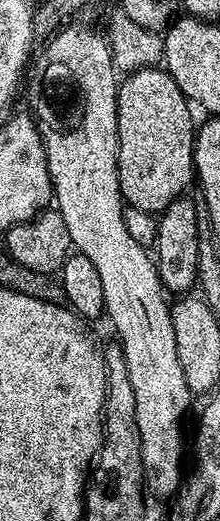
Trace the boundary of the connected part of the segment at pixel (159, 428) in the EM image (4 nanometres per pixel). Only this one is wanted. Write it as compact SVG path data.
M67 26L62 28L60 31L54 33L53 36L49 37L45 41L46 44L42 48L42 53L38 56L38 68L31 67L28 72L28 80L30 76L30 85L26 88L26 100L30 103L29 111L32 113L34 118L34 123L38 126L38 132L42 136L42 141L46 147L46 161L48 162L48 170L50 171L50 182L52 185L52 196L56 201L56 210L64 218L64 226L68 226L68 234L70 235L70 243L73 245L77 251L83 252L90 261L92 261L92 266L96 266L96 271L100 273L100 283L104 285L104 302L106 303L105 315L110 316L110 320L114 323L114 328L118 331L118 336L116 336L117 343L122 345L122 353L124 354L124 362L128 366L128 378L132 381L132 390L134 391L136 398L136 423L140 430L140 454L143 456L143 470L145 472L145 487L150 488L163 488L164 491L170 492L169 494L177 493L183 479L184 479L184 468L182 472L182 419L186 416L186 411L190 408L190 399L192 399L192 393L188 382L184 382L184 370L180 366L180 358L176 358L176 330L172 330L172 318L170 317L170 304L168 303L167 293L164 291L160 278L158 277L158 266L157 263L152 259L151 253L147 251L145 247L142 247L140 242L132 238L132 235L128 232L128 226L125 225L125 214L124 201L122 198L122 191L120 190L120 182L118 181L118 85L120 83L119 73L114 67L114 59L110 56L110 45L106 43L105 39L101 35L94 36L94 32L90 28L73 28L73 26Z

